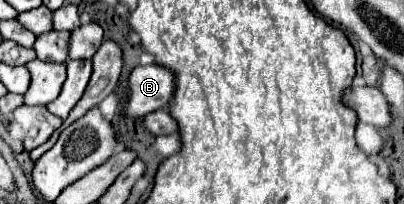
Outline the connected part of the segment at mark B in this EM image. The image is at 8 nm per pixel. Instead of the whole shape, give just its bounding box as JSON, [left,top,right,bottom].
[126,64,174,118]

